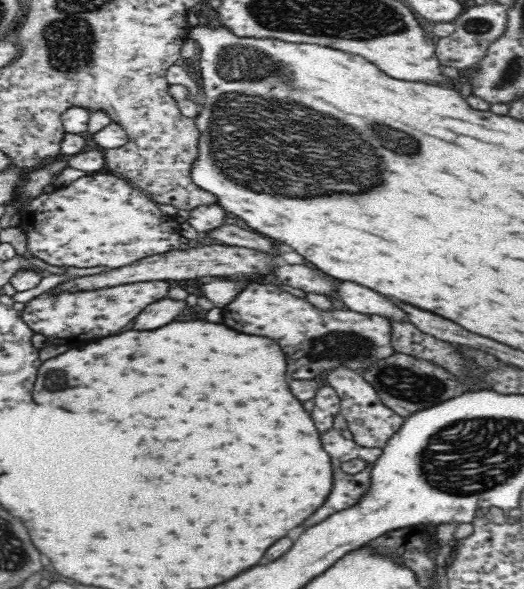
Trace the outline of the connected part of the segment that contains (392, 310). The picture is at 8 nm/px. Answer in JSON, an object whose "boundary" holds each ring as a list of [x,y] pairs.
{"boundary":[[[341,283],[339,285],[341,301],[348,309],[364,314],[377,314],[394,321],[407,320],[407,313],[401,311],[391,299],[385,299],[383,295],[377,295],[371,289],[365,289],[355,283]]]}

